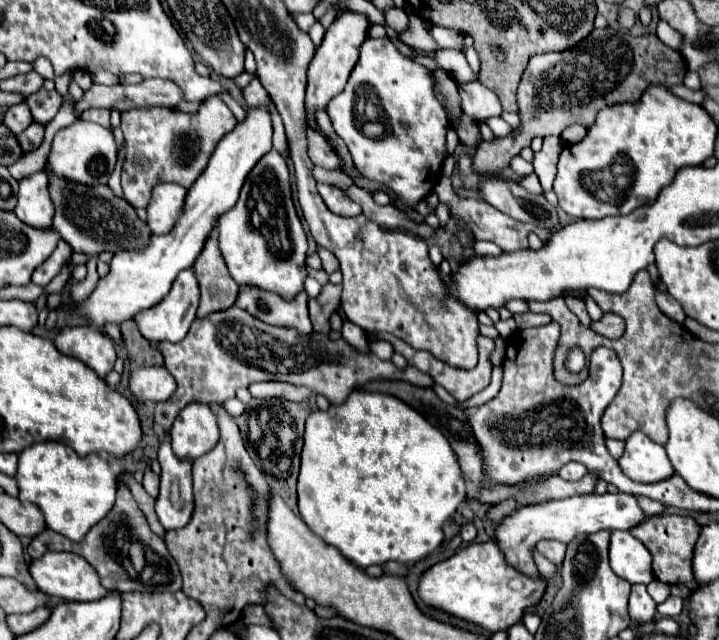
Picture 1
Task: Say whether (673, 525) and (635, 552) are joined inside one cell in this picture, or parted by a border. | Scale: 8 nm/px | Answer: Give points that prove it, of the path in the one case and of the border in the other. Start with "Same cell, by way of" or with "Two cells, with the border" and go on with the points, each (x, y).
Two cells, with the border (630, 531), (630, 534), (633, 534), (650, 551), (652, 557), (651, 567), (655, 579)

